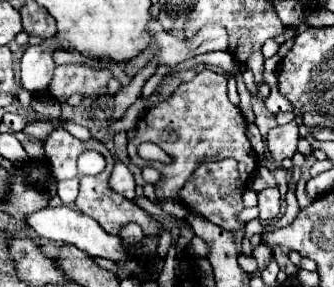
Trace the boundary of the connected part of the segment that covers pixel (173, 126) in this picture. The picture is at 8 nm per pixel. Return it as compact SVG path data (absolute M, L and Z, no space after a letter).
M215 71L197 73L193 81L181 83L173 95L151 109L137 123L135 143L153 141L157 143L173 163L149 161L149 167L155 167L161 173L161 181L155 185L155 195L161 201L179 203L179 189L183 189L185 181L191 177L199 163L210 160L221 160L233 157L239 161L241 183L247 183L251 175L257 171L257 153L253 151L247 139L247 123L237 105L233 105L227 97L227 77Z

